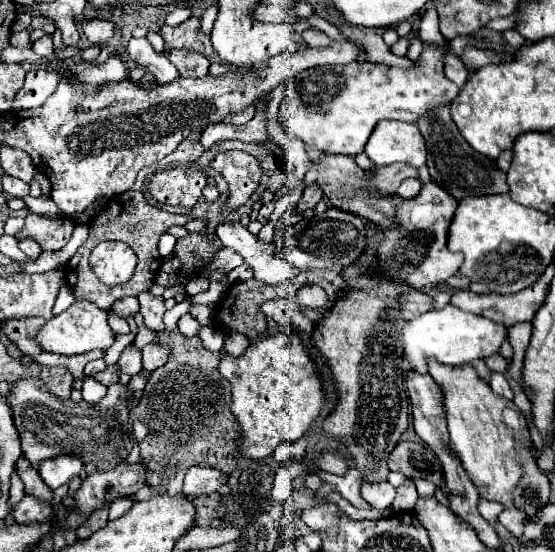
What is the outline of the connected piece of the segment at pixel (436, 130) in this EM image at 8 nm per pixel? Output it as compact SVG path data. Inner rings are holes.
M449 105L437 107L427 111L425 115L419 117L419 129L421 135L425 137L427 143L427 167L429 175L433 181L437 181L449 195L453 195L457 201L463 197L479 197L479 195L493 195L493 193L507 193L509 185L505 181L505 171L501 171L493 159L477 153L459 133L455 127L451 115L449 115ZM459 167L467 171L459 171Z

